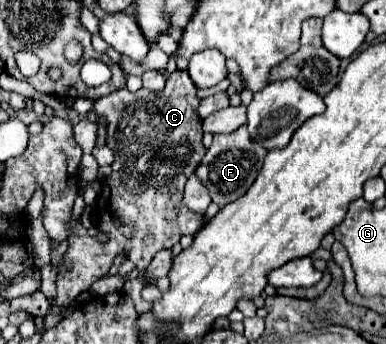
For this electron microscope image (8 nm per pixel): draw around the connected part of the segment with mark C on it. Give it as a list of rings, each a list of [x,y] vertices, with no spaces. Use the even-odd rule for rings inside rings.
[[[173,71],[167,79],[167,85],[159,93],[151,93],[147,89],[139,89],[137,93],[129,93],[127,89],[113,91],[101,99],[97,99],[93,111],[97,115],[107,117],[107,145],[111,149],[119,149],[115,153],[115,161],[111,165],[113,173],[103,183],[103,195],[109,197],[101,201],[99,211],[99,229],[101,235],[107,237],[107,241],[99,241],[91,235],[71,235],[69,237],[69,249],[63,255],[63,267],[57,273],[57,295],[53,299],[53,305],[71,305],[81,291],[87,291],[97,279],[101,279],[113,261],[119,255],[125,255],[131,259],[141,271],[149,265],[151,257],[161,249],[171,249],[183,235],[195,235],[201,225],[205,223],[205,217],[197,217],[193,211],[187,211],[181,203],[183,199],[183,187],[185,181],[195,173],[197,165],[201,163],[205,155],[203,147],[203,121],[199,119],[195,107],[199,107],[197,89],[189,77],[187,71]],[[175,213],[175,219],[169,219],[167,215]]]

